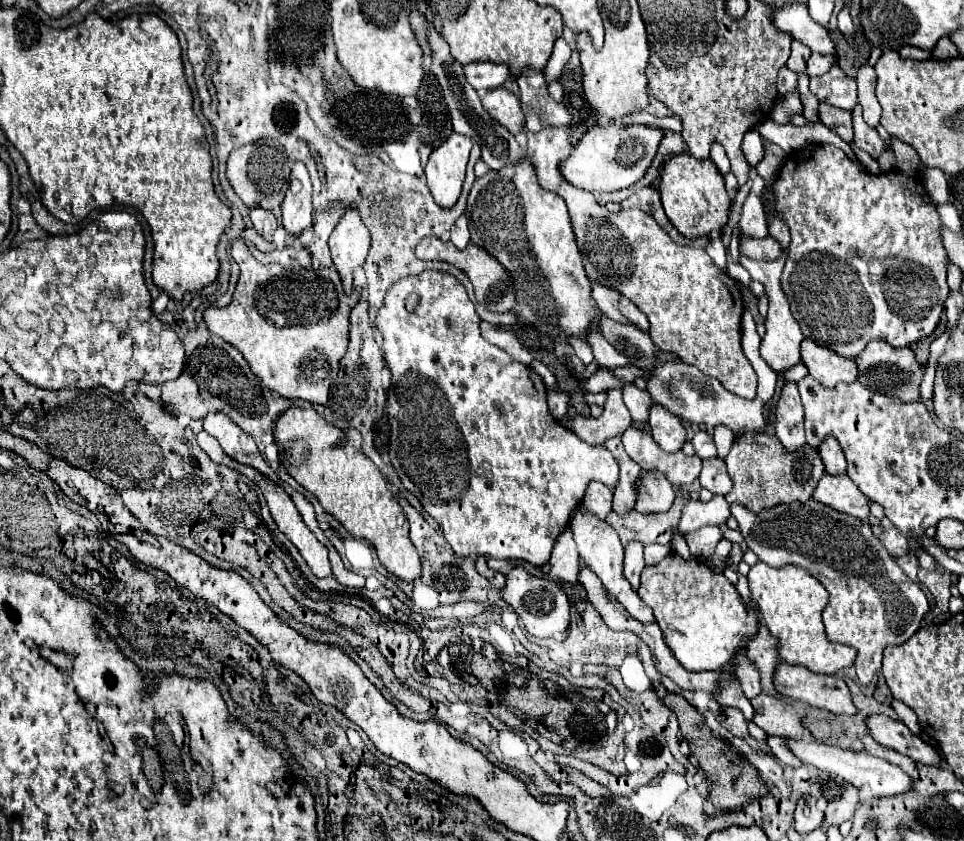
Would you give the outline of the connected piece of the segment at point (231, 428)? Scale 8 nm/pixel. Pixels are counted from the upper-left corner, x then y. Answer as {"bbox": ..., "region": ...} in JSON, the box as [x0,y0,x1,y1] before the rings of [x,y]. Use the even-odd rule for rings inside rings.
{"bbox":[203,412,281,486],"region":[[[213,412],[207,414],[203,420],[203,430],[207,434],[211,434],[213,438],[219,440],[223,452],[227,456],[231,456],[233,460],[237,460],[239,464],[247,464],[251,468],[255,468],[257,472],[265,474],[267,478],[271,478],[273,482],[277,482],[281,486],[279,476],[269,468],[269,464],[261,458],[257,444],[253,440],[253,436],[245,434],[233,420],[229,420],[223,412]]]}

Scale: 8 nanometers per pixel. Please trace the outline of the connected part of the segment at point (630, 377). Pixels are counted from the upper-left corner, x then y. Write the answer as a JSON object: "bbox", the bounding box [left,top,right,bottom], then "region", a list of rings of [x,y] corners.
{"bbox":[611,366,647,382],"region":[[[623,366],[623,368],[613,368],[611,370],[615,376],[621,376],[623,378],[623,382],[635,382],[635,378],[637,376],[641,376],[641,378],[645,378],[647,380],[647,376],[641,372],[641,370],[637,370],[637,368],[633,368],[633,366]]]}

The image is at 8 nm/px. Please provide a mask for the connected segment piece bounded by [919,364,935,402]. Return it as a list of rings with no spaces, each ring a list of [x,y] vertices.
[[[927,364],[927,372],[925,372],[925,376],[923,376],[923,382],[921,382],[921,402],[927,402],[927,400],[931,400],[931,394],[933,394],[933,374],[935,372],[931,372],[931,364]]]

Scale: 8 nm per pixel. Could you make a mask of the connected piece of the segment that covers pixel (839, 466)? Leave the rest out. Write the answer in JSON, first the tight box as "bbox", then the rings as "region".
{"bbox":[819,436,845,474],"region":[[[829,436],[821,444],[819,454],[821,454],[821,460],[825,464],[825,472],[829,472],[829,474],[845,474],[845,456],[843,456],[843,450],[835,442],[833,436]]]}

